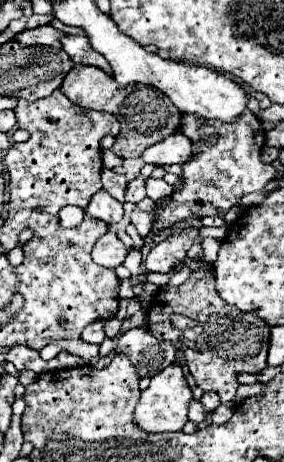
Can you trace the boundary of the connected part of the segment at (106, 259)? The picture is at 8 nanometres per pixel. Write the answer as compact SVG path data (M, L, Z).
M107 232L103 234L97 244L93 246L93 252L91 252L93 260L99 264L99 266L105 266L105 268L117 268L123 264L125 256L127 256L127 248L123 246L123 242L113 234L113 232Z

